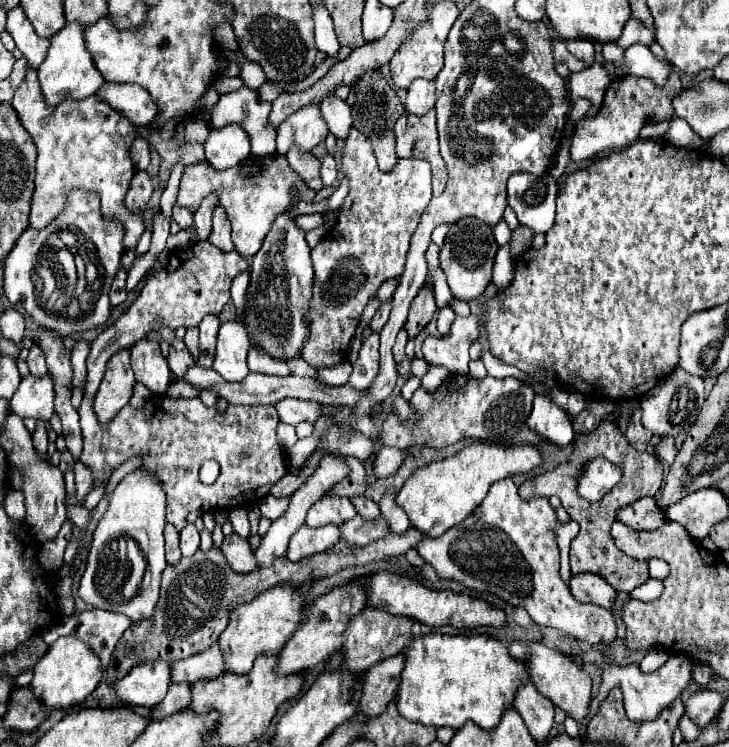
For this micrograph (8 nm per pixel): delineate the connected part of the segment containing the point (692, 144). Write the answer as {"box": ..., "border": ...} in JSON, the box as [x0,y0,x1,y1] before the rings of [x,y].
{"box":[666,118,708,150],"border":[[[672,118],[670,130],[666,132],[666,140],[672,142],[676,148],[684,146],[684,148],[694,148],[694,150],[704,148],[704,144],[708,144],[698,134],[694,134],[692,128],[688,126],[688,122],[682,118]]]}

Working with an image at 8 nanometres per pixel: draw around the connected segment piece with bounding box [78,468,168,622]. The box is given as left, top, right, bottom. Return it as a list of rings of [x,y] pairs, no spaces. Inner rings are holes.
[[[134,470],[128,476],[122,478],[122,482],[116,486],[114,494],[112,494],[112,502],[106,510],[106,514],[102,516],[96,532],[94,532],[94,540],[92,540],[92,548],[88,552],[88,562],[86,562],[86,572],[80,580],[80,598],[88,604],[92,604],[94,608],[100,610],[110,610],[110,612],[120,612],[124,616],[128,616],[132,622],[138,620],[150,620],[156,612],[156,604],[160,598],[160,576],[164,572],[166,558],[164,558],[164,488],[158,480],[158,476],[152,476],[150,472],[144,470]],[[120,540],[136,540],[144,558],[146,558],[146,574],[142,578],[142,584],[138,588],[138,592],[130,598],[130,602],[118,602],[118,596],[122,596],[122,588],[124,582],[130,576],[130,564],[128,558],[120,544]],[[122,568],[126,568],[126,576],[120,580],[122,584],[118,586],[116,574],[124,572]]]

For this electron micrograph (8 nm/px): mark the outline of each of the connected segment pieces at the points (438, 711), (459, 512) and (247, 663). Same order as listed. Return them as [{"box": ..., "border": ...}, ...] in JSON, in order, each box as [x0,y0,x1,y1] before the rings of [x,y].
[{"box":[398,634,528,730],"border":[[[422,634],[406,646],[406,658],[402,668],[402,678],[398,684],[398,712],[410,722],[420,722],[426,726],[450,726],[454,730],[462,728],[466,720],[474,720],[480,728],[494,728],[506,708],[512,706],[514,692],[520,684],[528,682],[528,672],[524,662],[516,662],[508,656],[506,646],[494,638],[474,634],[474,636],[446,636],[446,634]]]},{"box":[396,444,540,538],"border":[[[474,444],[472,448],[464,448],[456,456],[440,462],[430,462],[412,472],[412,476],[398,490],[396,504],[406,512],[410,524],[418,532],[428,538],[438,538],[452,526],[460,524],[484,500],[490,484],[518,472],[530,472],[540,462],[540,454],[530,446],[500,448],[490,444]]]},{"box":[220,586,302,674],"border":[[[276,586],[270,590],[264,590],[256,600],[238,604],[230,612],[230,626],[220,634],[220,650],[224,656],[224,670],[246,674],[250,672],[256,656],[274,656],[282,650],[284,642],[294,634],[294,630],[300,624],[300,612],[302,612],[302,590],[294,590],[288,586]]]}]

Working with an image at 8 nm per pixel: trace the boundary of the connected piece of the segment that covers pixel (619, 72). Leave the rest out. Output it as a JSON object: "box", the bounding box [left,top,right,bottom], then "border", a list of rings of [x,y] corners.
{"box":[602,44,672,84],"border":[[[640,44],[624,50],[624,60],[620,64],[612,64],[604,60],[602,66],[612,80],[622,78],[622,76],[640,76],[640,78],[650,78],[656,84],[664,84],[672,70],[668,62],[654,58],[650,48],[640,46]]]}

